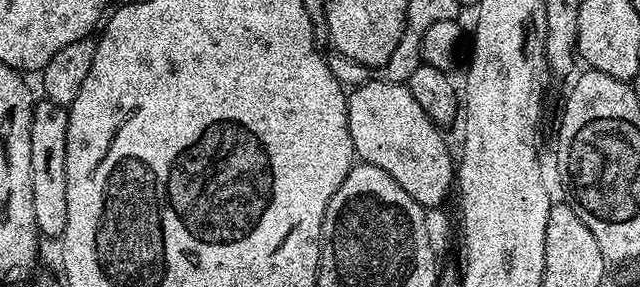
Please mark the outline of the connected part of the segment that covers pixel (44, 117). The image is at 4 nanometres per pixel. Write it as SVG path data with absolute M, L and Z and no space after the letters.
M46 97L40 98L33 109L29 129L31 148L31 176L33 177L33 217L37 217L40 236L58 240L65 233L65 220L69 218L69 200L65 198L65 157L67 156L68 108L57 105Z

